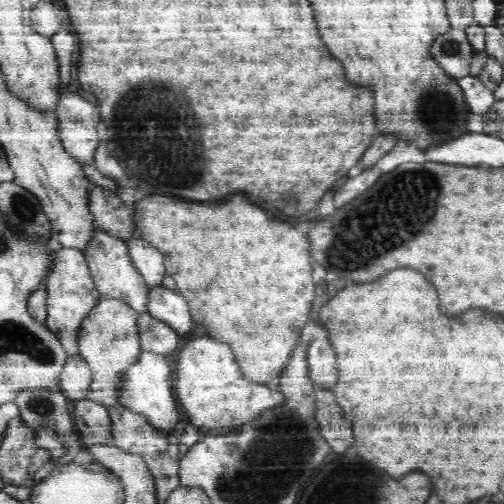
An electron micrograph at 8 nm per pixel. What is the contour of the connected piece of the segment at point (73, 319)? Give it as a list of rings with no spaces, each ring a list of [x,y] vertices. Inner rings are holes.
[[[57,248],[55,265],[52,267],[52,272],[45,279],[47,318],[44,324],[52,333],[56,333],[56,337],[62,341],[69,356],[77,356],[79,354],[77,338],[80,324],[98,304],[101,294],[96,290],[95,282],[92,280],[91,271],[82,251]]]

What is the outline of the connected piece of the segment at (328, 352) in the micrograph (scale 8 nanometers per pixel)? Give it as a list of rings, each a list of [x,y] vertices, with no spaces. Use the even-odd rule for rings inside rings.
[[[318,339],[307,346],[307,365],[309,377],[314,386],[330,389],[338,378],[336,352],[332,350],[329,339]]]

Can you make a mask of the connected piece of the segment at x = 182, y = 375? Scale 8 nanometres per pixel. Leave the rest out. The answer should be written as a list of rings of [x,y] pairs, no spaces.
[[[194,338],[185,341],[177,356],[176,396],[188,414],[190,423],[220,432],[222,428],[242,426],[260,416],[262,410],[269,410],[286,402],[280,391],[268,390],[264,384],[248,382],[240,372],[230,346],[214,338]]]

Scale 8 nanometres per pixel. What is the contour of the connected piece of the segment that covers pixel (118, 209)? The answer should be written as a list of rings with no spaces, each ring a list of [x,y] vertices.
[[[92,185],[88,197],[95,228],[122,241],[128,241],[137,236],[133,213],[130,209],[126,209],[116,192]]]

